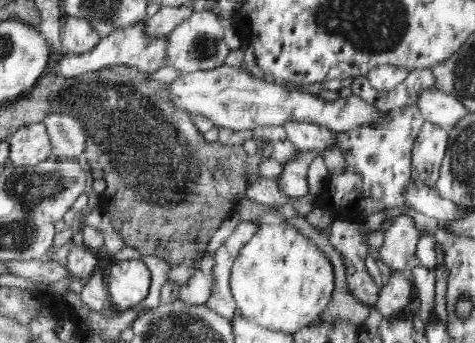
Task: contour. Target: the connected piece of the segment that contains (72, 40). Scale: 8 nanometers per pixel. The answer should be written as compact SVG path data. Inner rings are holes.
M75 16L63 19L63 48L70 54L88 53L100 39L99 33L88 20Z

